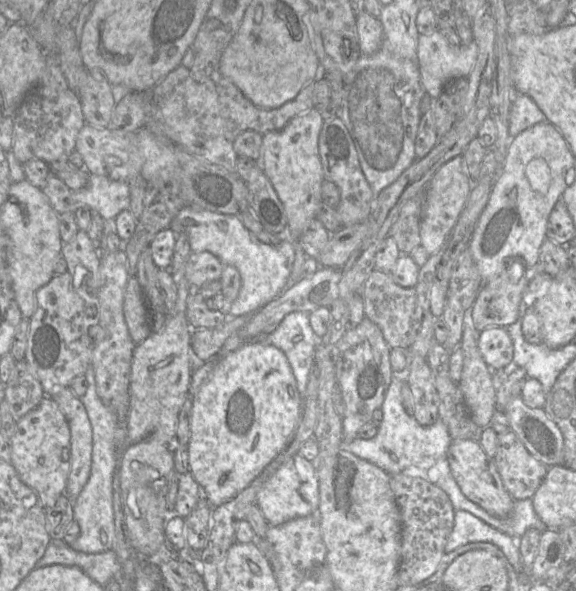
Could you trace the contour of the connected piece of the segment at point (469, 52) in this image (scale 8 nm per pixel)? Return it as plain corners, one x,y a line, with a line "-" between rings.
439,30
428,35
420,35
418,41
418,67
426,94
432,99
439,98
453,80
468,78
475,65
477,51
478,47
475,42
455,46
449,43

